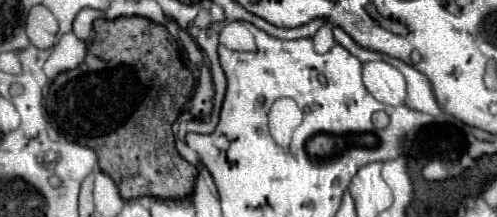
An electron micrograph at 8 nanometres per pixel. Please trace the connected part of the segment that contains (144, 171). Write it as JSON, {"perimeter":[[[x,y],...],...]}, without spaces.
{"perimeter":[[[118,17],[114,21],[108,21],[108,19],[96,19],[94,21],[94,39],[90,41],[88,45],[88,53],[86,53],[86,59],[76,67],[76,69],[70,69],[70,71],[64,71],[60,73],[52,85],[50,85],[50,99],[52,101],[46,101],[46,107],[48,107],[48,117],[50,117],[50,123],[52,127],[56,125],[58,133],[62,137],[66,137],[68,141],[72,143],[80,143],[80,145],[86,145],[90,149],[96,151],[98,159],[100,159],[100,169],[104,173],[108,173],[114,183],[120,187],[120,195],[122,199],[138,199],[138,197],[146,197],[146,195],[152,195],[152,197],[160,197],[160,199],[184,199],[192,193],[194,189],[194,177],[198,175],[196,167],[190,165],[188,161],[184,161],[176,147],[174,147],[174,133],[172,133],[172,125],[174,121],[178,119],[178,113],[180,109],[188,103],[190,95],[192,95],[192,89],[194,89],[194,77],[192,73],[186,69],[186,65],[182,63],[182,57],[180,57],[180,51],[178,51],[178,45],[176,45],[176,39],[166,31],[164,25],[156,25],[152,23],[150,19],[146,17]]]}

